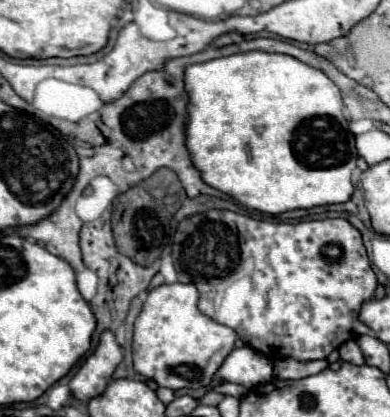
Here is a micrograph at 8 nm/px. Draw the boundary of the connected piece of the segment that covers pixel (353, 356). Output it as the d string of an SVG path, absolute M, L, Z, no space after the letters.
M355 340L343 343L339 349L340 358L345 362L350 362L357 366L365 364L365 358Z

